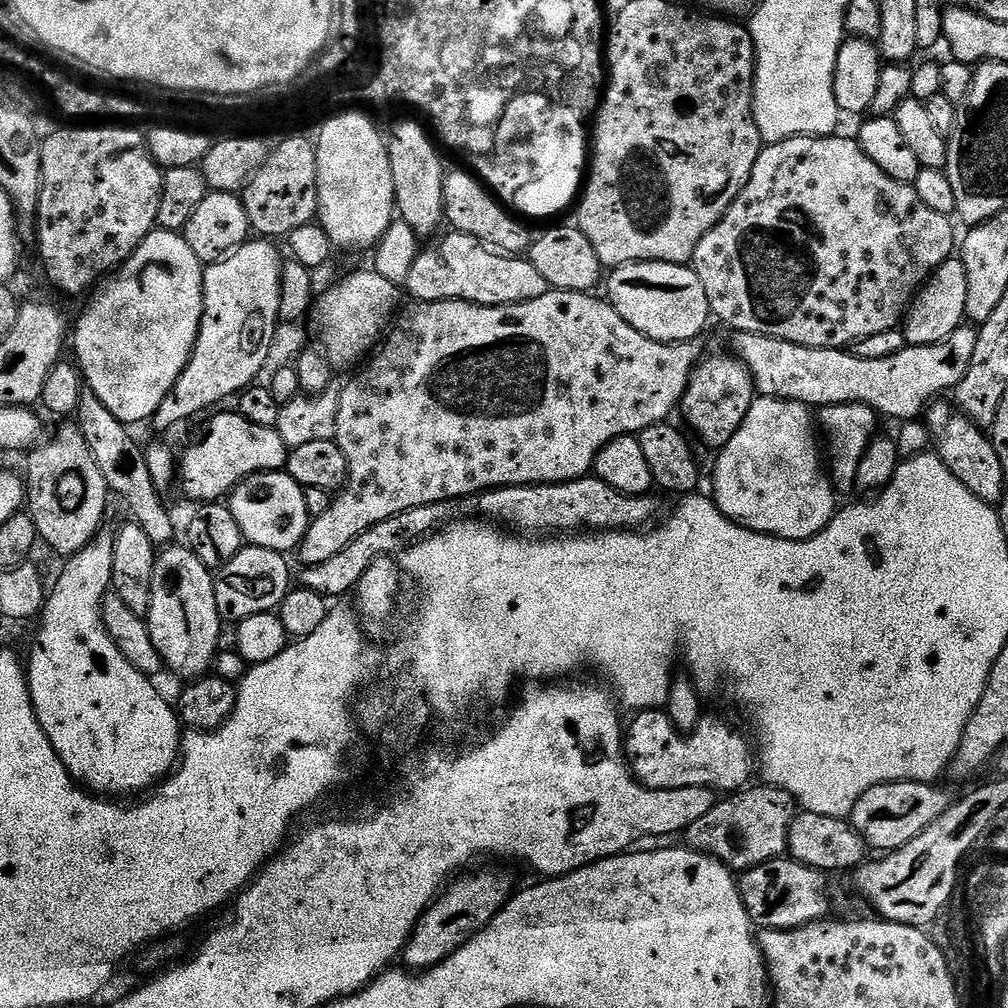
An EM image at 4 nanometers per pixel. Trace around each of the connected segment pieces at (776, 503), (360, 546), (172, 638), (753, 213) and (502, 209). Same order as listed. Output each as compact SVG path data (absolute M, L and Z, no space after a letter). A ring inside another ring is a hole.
M760 396L753 400L742 426L738 426L738 434L734 434L734 438L730 438L730 442L725 448L719 449L717 456L720 457L717 458L716 469L712 472L712 488L716 491L714 499L726 519L733 520L736 524L741 524L743 528L749 528L755 532L765 532L768 536L777 536L783 540L814 538L814 534L818 534L823 530L838 511L838 503L836 504L838 492L830 479L829 473L826 471L825 461L824 464L820 461L820 448L816 445L815 431L817 432L814 427L814 412L809 405L799 404L796 400L779 400L773 396Z
M444 500L441 504L427 504L410 510L402 510L402 514L394 514L394 518L385 518L384 521L370 526L370 530L362 530L346 550L338 550L334 558L327 562L318 562L301 567L299 587L309 588L326 598L344 596L353 591L359 584L362 574L370 570L370 566L381 558L392 558L403 553L404 549L411 548L425 536L444 527L445 524L457 519L461 515L459 503Z
M168 546L157 555L152 579L152 593L146 623L150 630L150 638L158 650L163 667L177 672L184 678L199 678L213 667L217 653L221 651L220 627L222 621L218 614L218 602L214 602L214 586L216 585L213 573L200 561L191 548L187 546Z
M840 135L791 136L777 144L761 147L758 162L754 162L754 174L750 174L750 182L746 182L723 218L698 242L690 266L698 274L698 282L702 282L706 289L709 313L715 319L717 316L722 323L729 324L733 333L753 332L811 348L847 349L862 338L870 338L870 334L900 328L921 284L931 276L935 268L942 266L942 262L953 255L958 244L958 236L956 240L956 232L952 229L953 221L938 214L938 210L930 210L930 206L926 206L926 202L918 198L913 185L898 182L890 178L886 170L874 166L874 162L866 158L859 139L847 140Z
M449 171L444 178L444 214L447 223L451 225L455 231L472 236L475 240L480 240L482 243L487 244L493 250L499 250L504 254L524 254L530 248L530 235L515 220L517 217L471 171L465 172L452 172Z

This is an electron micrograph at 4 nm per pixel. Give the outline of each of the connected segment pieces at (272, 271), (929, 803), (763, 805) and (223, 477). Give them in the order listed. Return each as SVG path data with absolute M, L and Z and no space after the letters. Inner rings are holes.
M268 238L249 239L247 242L245 242L242 245L241 248L237 249L237 251L229 252L225 259L217 260L216 263L207 265L207 267L205 267L205 270L204 270L204 313L202 314L202 322L200 323L200 329L198 330L198 334L196 335L196 345L194 345L194 347L192 348L192 357L190 357L190 359L186 362L186 366L184 367L184 373L182 375L180 375L180 377L178 378L178 382L174 382L174 386L166 394L166 398L164 399L164 401L161 402L160 404L157 404L156 412L155 412L155 414L153 414L151 421L150 421L151 427L154 426L157 428L158 431L164 432L167 430L167 428L172 428L175 426L175 424L180 424L183 422L183 420L188 420L191 418L191 416L196 416L199 414L199 412L206 411L207 408L213 407L212 409L215 409L217 406L220 406L220 405L215 406L215 404L222 403L223 400L227 398L227 396L233 395L232 397L235 397L237 394L243 392L245 388L255 385L257 383L256 375L258 375L259 372L263 370L264 363L267 362L268 355L270 355L272 352L272 343L274 343L276 340L276 324L278 325L278 321L280 320L280 279L282 278L282 270L284 269L284 264L282 263L282 259L280 260L279 250L276 249L275 246L272 244L275 244L275 243L273 243L273 241Z
M899 780L889 784L879 784L862 794L854 806L850 817L850 823L856 832L869 844L871 849L881 848L881 853L887 854L896 848L906 846L922 830L939 818L954 802L944 788L939 788L939 783L919 784L913 780Z
M745 787L743 790L737 790L717 799L715 806L709 812L702 814L702 818L698 818L698 822L694 822L686 829L687 847L715 856L736 874L743 874L749 872L754 866L762 866L771 860L781 859L788 852L788 835L792 819L798 814L798 802L789 792L781 788L752 787Z
M217 411L204 437L185 450L178 460L178 484L195 502L220 502L233 488L255 472L278 472L287 465L290 447L275 428L254 426L239 411Z

